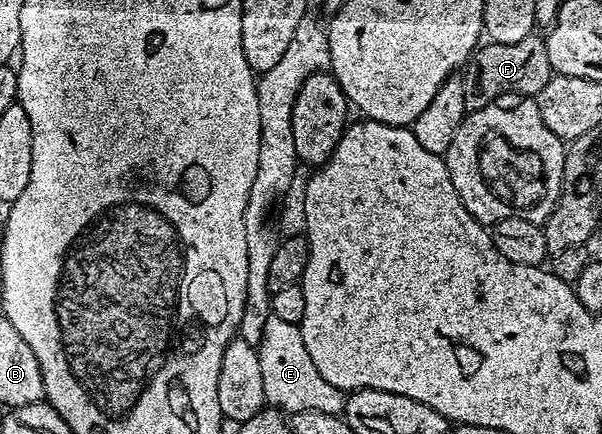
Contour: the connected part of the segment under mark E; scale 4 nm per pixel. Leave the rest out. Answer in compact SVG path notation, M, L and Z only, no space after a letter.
M268 318L258 349L262 364L264 401L269 407L289 415L294 412L328 412L343 415L345 395L326 380L322 380L322 372L314 368L314 360L310 360L310 352L306 352L306 344L302 340L299 326L286 324L286 320Z

